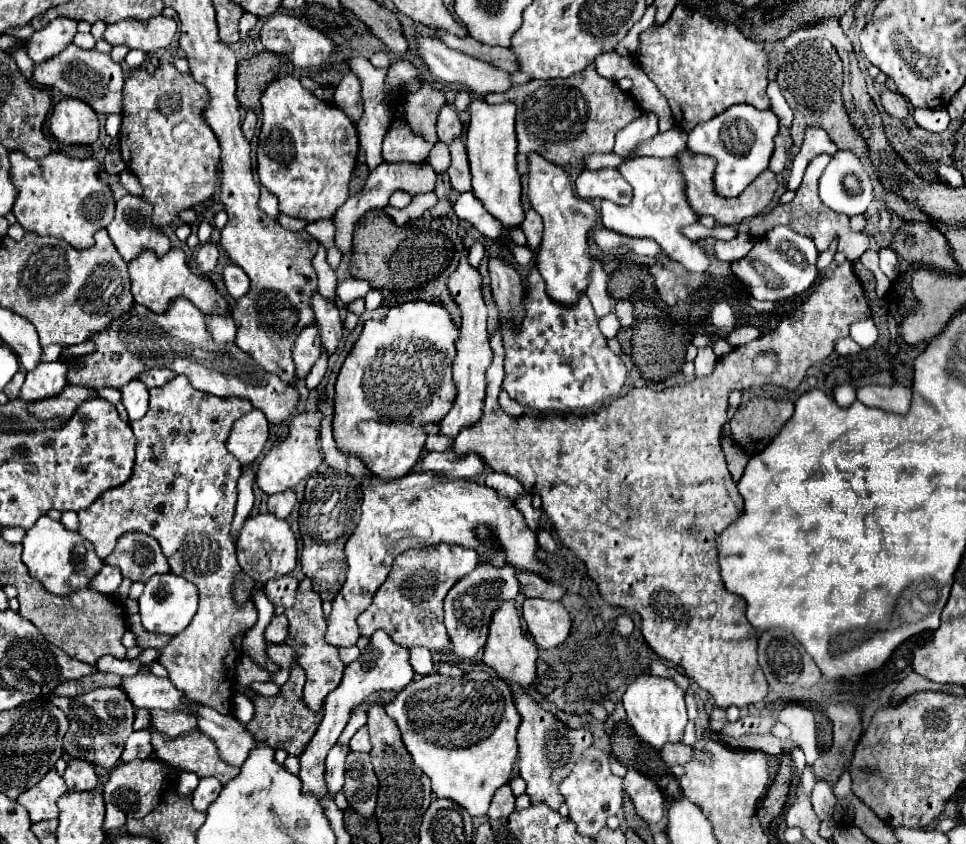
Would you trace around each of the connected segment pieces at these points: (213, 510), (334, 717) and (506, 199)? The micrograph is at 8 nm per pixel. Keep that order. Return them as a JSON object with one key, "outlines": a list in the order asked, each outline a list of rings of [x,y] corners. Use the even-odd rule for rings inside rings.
{"outlines":[[[[176,375],[176,379],[168,381],[164,387],[152,389],[148,413],[140,421],[130,423],[138,441],[132,477],[116,489],[104,491],[90,507],[78,511],[78,533],[94,545],[100,559],[110,555],[116,539],[126,531],[142,531],[160,543],[172,573],[192,581],[198,587],[200,607],[196,619],[192,619],[192,623],[162,649],[158,661],[168,669],[168,679],[184,693],[188,701],[214,707],[220,713],[232,711],[232,681],[236,659],[242,653],[242,637],[248,631],[248,623],[256,623],[258,619],[256,611],[252,611],[252,615],[246,611],[236,611],[236,603],[232,603],[232,597],[228,595],[228,587],[232,587],[232,575],[240,571],[236,549],[230,541],[230,523],[236,509],[236,483],[242,475],[242,465],[226,449],[226,441],[234,421],[252,409],[254,407],[248,399],[216,397],[198,391],[184,375]]],[[[382,629],[376,631],[370,637],[370,645],[360,651],[360,659],[356,659],[354,663],[350,663],[344,669],[344,677],[342,677],[342,683],[338,685],[338,689],[334,689],[328,695],[328,699],[324,699],[324,719],[322,719],[316,735],[312,737],[312,741],[308,743],[304,753],[300,755],[298,777],[302,779],[302,791],[310,791],[318,797],[324,797],[324,793],[326,793],[326,789],[324,789],[324,759],[326,759],[328,751],[334,747],[340,733],[344,731],[344,727],[350,719],[352,707],[364,703],[374,691],[398,693],[412,679],[414,679],[414,669],[410,665],[410,649],[392,641],[392,637],[386,635],[386,631],[382,631]]],[[[474,99],[468,107],[470,127],[466,131],[466,151],[472,171],[472,189],[482,205],[492,213],[504,227],[518,227],[524,219],[524,209],[520,203],[522,185],[516,171],[516,105],[498,103],[490,105],[484,99]]]]}

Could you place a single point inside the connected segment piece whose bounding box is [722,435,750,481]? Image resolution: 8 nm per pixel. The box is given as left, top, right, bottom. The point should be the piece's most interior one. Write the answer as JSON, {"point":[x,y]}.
{"point":[736,457]}

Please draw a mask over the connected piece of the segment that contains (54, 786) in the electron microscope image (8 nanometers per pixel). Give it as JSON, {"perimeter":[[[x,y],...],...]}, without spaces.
{"perimeter":[[[56,769],[48,771],[44,779],[32,787],[30,791],[24,791],[18,797],[18,803],[26,807],[30,821],[38,823],[44,819],[56,819],[58,817],[58,805],[56,801],[66,793],[66,783],[64,779],[56,773]]]}

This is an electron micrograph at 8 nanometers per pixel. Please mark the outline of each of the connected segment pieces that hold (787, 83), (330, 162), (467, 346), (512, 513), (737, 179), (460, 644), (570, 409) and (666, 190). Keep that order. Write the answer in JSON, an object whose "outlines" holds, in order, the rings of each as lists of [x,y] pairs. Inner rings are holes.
{"outlines":[[[[810,39],[810,41],[802,41],[794,49],[790,49],[778,69],[776,81],[780,85],[784,99],[788,101],[790,109],[794,111],[794,121],[790,125],[790,137],[792,137],[794,145],[798,145],[798,141],[802,141],[804,129],[808,125],[822,125],[830,133],[830,139],[838,145],[838,149],[848,149],[848,151],[856,153],[856,157],[862,163],[870,163],[868,147],[866,147],[864,139],[860,139],[858,131],[854,131],[854,127],[848,119],[848,113],[844,111],[844,105],[842,105],[842,93],[840,93],[842,63],[834,51],[832,43],[828,43],[826,39]]],[[[292,75],[274,79],[262,93],[262,127],[256,153],[256,171],[260,183],[278,197],[280,211],[288,217],[304,219],[306,223],[330,219],[336,209],[348,199],[348,183],[358,155],[358,133],[354,123],[336,107],[318,101]]],[[[468,249],[462,251],[458,269],[448,277],[446,287],[454,299],[454,303],[460,309],[462,325],[460,325],[460,339],[456,341],[456,357],[452,363],[452,375],[456,385],[456,399],[448,415],[440,421],[440,427],[444,427],[444,435],[456,437],[462,427],[474,425],[482,415],[482,401],[484,401],[484,389],[486,379],[484,373],[488,369],[488,363],[492,361],[492,349],[488,343],[488,331],[486,331],[486,307],[482,299],[482,275],[476,267],[468,263]]],[[[408,473],[406,477],[394,481],[372,477],[368,483],[364,483],[362,517],[344,545],[348,575],[332,601],[332,613],[328,617],[328,629],[324,635],[328,643],[334,647],[356,645],[360,637],[356,617],[370,605],[372,595],[386,581],[396,555],[402,551],[410,547],[448,543],[474,549],[482,561],[492,559],[494,551],[486,541],[480,539],[480,527],[488,527],[492,531],[492,537],[496,539],[500,551],[504,551],[508,565],[548,579],[550,569],[536,557],[536,533],[526,525],[524,515],[516,509],[514,501],[500,497],[496,489],[468,479],[432,483],[428,475],[420,473]]],[[[736,105],[716,115],[716,119],[708,123],[700,123],[688,135],[688,151],[696,155],[710,155],[716,159],[714,185],[718,195],[736,197],[752,183],[766,167],[774,149],[774,137],[778,135],[778,117],[772,109],[756,109],[748,105]]],[[[482,563],[472,573],[462,577],[444,599],[444,625],[450,633],[454,653],[462,659],[474,659],[488,641],[488,625],[500,601],[516,601],[516,599],[518,599],[518,581],[514,579],[512,567],[492,567]],[[462,599],[464,599],[464,621],[462,621]]],[[[532,263],[526,277],[526,293],[522,305],[526,313],[520,325],[516,325],[510,317],[498,317],[498,329],[502,331],[502,345],[506,351],[506,377],[502,389],[510,395],[510,399],[538,413],[574,413],[580,409],[598,409],[620,395],[628,369],[620,355],[608,349],[606,337],[598,329],[598,317],[594,315],[586,293],[580,293],[574,305],[562,305],[550,299],[546,293],[546,283],[538,273],[536,263]]],[[[639,157],[624,162],[619,171],[633,188],[632,203],[622,207],[610,201],[602,201],[600,215],[602,225],[630,237],[650,237],[654,239],[672,259],[684,263],[688,271],[704,273],[708,269],[708,257],[698,247],[696,241],[690,241],[682,229],[698,221],[696,211],[690,207],[686,197],[686,181],[677,158]]]]}

